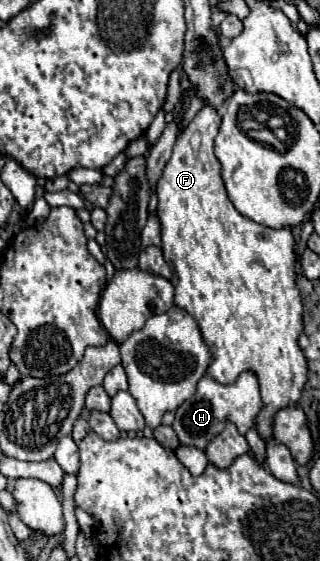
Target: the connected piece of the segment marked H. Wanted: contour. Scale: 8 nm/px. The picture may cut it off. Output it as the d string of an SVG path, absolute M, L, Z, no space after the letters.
M243 372L235 384L219 384L209 376L203 376L197 384L197 392L187 398L175 412L173 430L183 446L193 446L205 450L205 446L225 428L227 422L235 424L239 434L247 434L253 428L255 416L261 412L263 402L259 396L259 382L253 372Z

